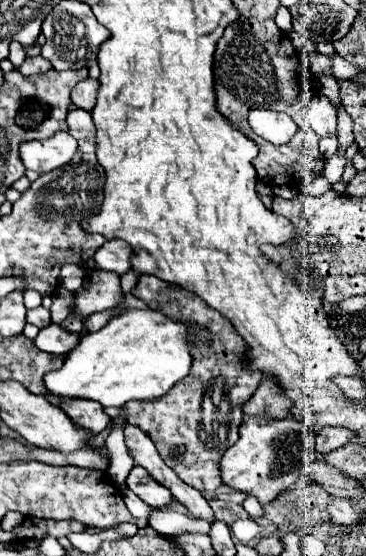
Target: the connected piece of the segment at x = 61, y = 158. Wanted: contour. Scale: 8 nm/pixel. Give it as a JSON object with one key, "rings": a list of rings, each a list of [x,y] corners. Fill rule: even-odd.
{"rings":[[[55,132],[45,140],[29,140],[19,146],[19,156],[27,170],[37,174],[51,172],[67,164],[77,150],[77,140],[67,132]]]}

